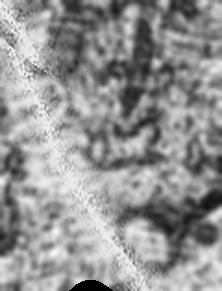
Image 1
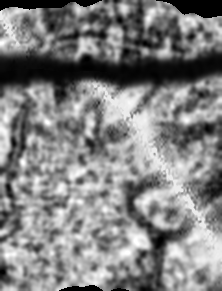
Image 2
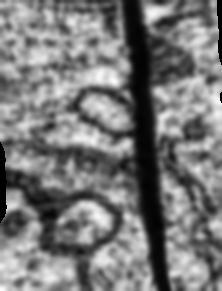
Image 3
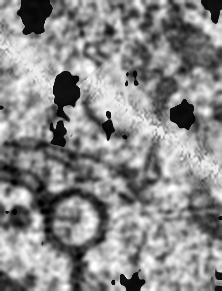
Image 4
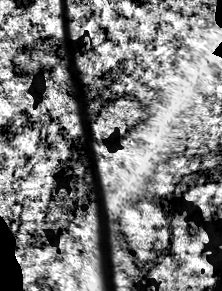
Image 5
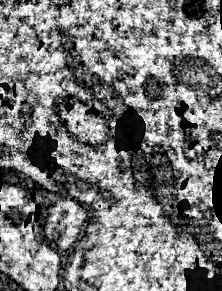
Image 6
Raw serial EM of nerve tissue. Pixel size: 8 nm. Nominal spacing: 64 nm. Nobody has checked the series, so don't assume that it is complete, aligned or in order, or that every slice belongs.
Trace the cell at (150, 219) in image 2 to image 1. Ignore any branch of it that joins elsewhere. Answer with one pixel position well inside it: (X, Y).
(144, 236)

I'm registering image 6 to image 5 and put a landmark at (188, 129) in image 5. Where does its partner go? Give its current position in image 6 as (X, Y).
(5, 124)

